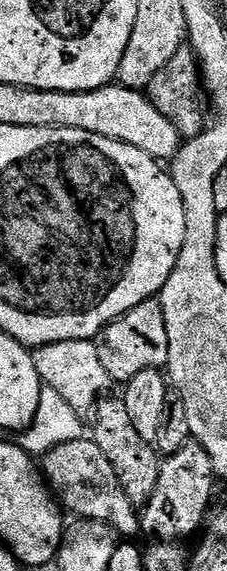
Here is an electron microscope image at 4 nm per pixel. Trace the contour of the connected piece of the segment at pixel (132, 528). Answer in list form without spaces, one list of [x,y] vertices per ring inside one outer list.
[[[82,436],[51,448],[51,452],[43,456],[43,462],[44,479],[57,502],[69,514],[77,514],[73,516],[87,522],[107,524],[125,540],[136,539],[141,534],[138,507],[127,500],[127,492],[123,492],[123,484],[119,484],[119,476],[115,476],[111,460],[103,456],[103,448],[99,448],[92,437]]]

